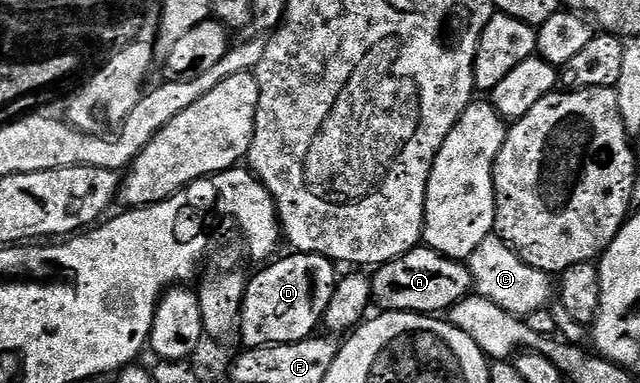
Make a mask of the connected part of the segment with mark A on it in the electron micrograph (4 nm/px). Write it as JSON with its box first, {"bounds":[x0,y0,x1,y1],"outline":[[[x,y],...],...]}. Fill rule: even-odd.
{"bounds":[372,245,474,315],"outline":[[[418,245],[398,259],[380,264],[372,272],[373,303],[382,312],[414,311],[416,315],[447,313],[474,290],[472,273],[462,260],[448,259],[431,248]]]}

